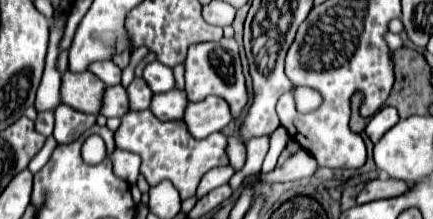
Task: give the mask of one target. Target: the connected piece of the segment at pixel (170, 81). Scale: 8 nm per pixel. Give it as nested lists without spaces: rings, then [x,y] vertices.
[[[157,60],[145,66],[143,78],[149,82],[149,86],[151,86],[151,90],[153,90],[155,94],[159,94],[159,92],[169,92],[169,90],[175,88],[173,68],[167,68],[165,64],[159,64]]]

